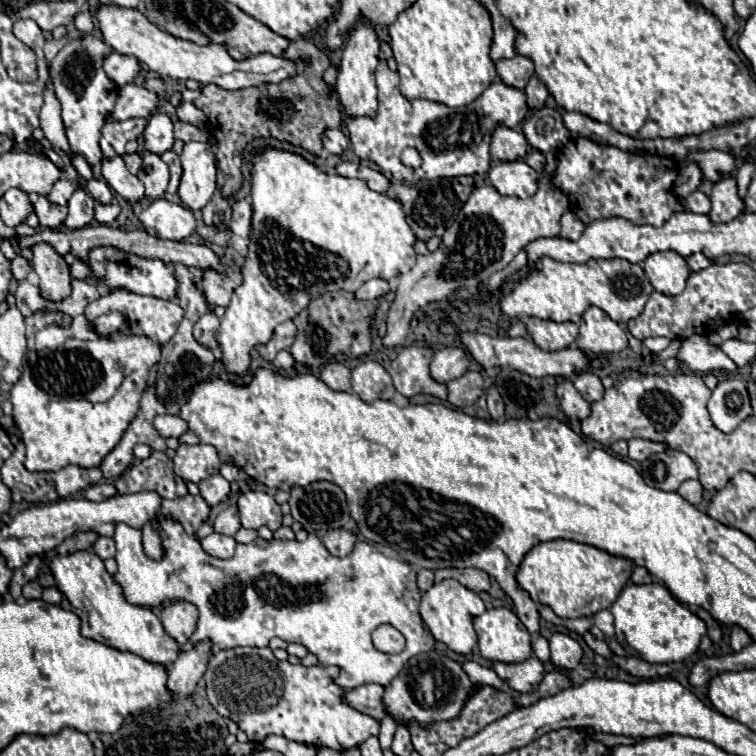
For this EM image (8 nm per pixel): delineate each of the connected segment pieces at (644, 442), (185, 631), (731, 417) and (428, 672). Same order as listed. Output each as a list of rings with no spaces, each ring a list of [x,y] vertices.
[[[630,439],[628,441],[628,455],[634,461],[644,461],[646,457],[666,451],[668,445],[664,443],[656,443],[656,441],[648,441],[648,439]]]
[[[186,601],[168,603],[162,607],[162,613],[160,613],[160,621],[164,625],[164,631],[172,639],[176,639],[180,645],[184,645],[190,639],[190,635],[194,633],[196,619],[198,619],[196,607]]]
[[[720,381],[708,401],[708,413],[716,429],[720,429],[722,433],[732,433],[734,427],[738,427],[746,417],[750,417],[752,407],[744,381]]]
[[[428,651],[408,659],[404,669],[384,687],[384,707],[388,709],[386,715],[394,717],[398,725],[410,725],[414,721],[428,727],[436,721],[452,721],[460,717],[474,689],[476,685],[458,661],[438,651]]]

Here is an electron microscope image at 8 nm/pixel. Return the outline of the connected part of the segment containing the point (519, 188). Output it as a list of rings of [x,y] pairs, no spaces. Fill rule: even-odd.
[[[524,161],[500,163],[490,169],[488,179],[498,193],[520,197],[520,199],[526,199],[532,193],[536,193],[536,183],[538,183],[536,171],[528,167]]]

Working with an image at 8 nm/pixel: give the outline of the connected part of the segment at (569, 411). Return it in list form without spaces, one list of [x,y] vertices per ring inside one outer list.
[[[570,381],[558,383],[556,397],[558,397],[558,401],[560,401],[562,411],[564,411],[568,417],[576,417],[576,419],[582,421],[582,419],[586,419],[586,417],[590,415],[590,403],[580,397],[580,393],[574,389],[574,385],[572,385]]]

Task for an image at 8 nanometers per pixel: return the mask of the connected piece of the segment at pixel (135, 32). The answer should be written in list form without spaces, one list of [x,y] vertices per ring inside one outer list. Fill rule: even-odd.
[[[98,7],[96,13],[100,21],[100,31],[104,35],[104,41],[120,55],[132,55],[140,63],[144,63],[150,71],[172,77],[172,79],[194,79],[202,85],[214,83],[224,89],[242,89],[262,83],[278,83],[298,71],[304,69],[304,63],[290,63],[282,57],[274,57],[270,53],[262,53],[256,57],[250,57],[246,61],[234,61],[228,51],[222,45],[210,43],[208,47],[198,47],[192,41],[184,41],[178,37],[172,37],[170,33],[160,31],[156,25],[152,25],[138,9],[120,9],[120,7]]]

